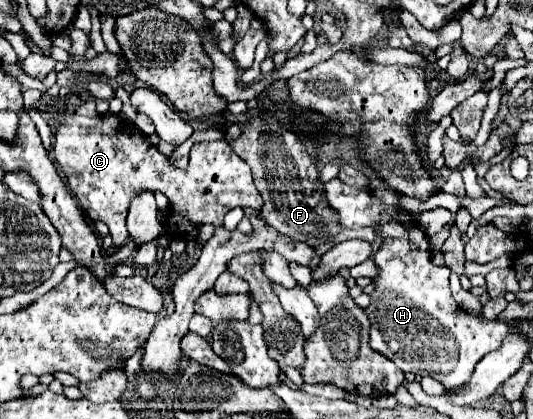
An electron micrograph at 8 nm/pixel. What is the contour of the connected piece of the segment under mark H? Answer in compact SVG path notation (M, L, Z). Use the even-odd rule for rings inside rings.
M340 179L326 183L326 199L332 209L338 209L340 225L346 229L374 227L374 231L380 231L384 237L374 255L380 275L376 279L372 303L366 309L372 323L370 345L374 351L392 359L404 373L430 375L442 381L448 391L454 391L470 381L476 363L486 353L496 351L502 345L514 319L488 321L482 313L470 315L460 309L448 287L450 269L432 263L428 237L408 213L396 213L396 193L388 189L372 189L376 199L370 199L368 193L368 187L350 187Z

